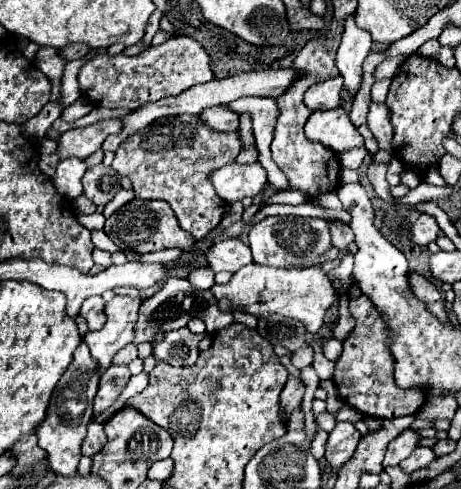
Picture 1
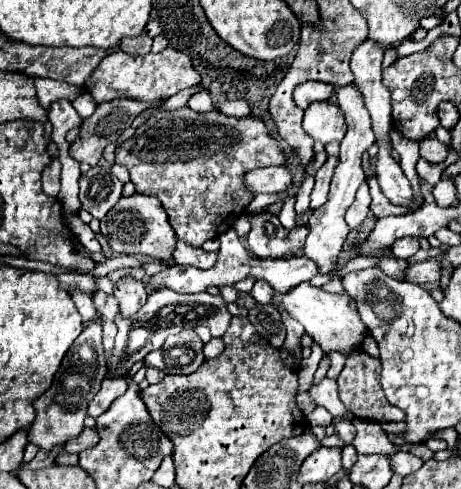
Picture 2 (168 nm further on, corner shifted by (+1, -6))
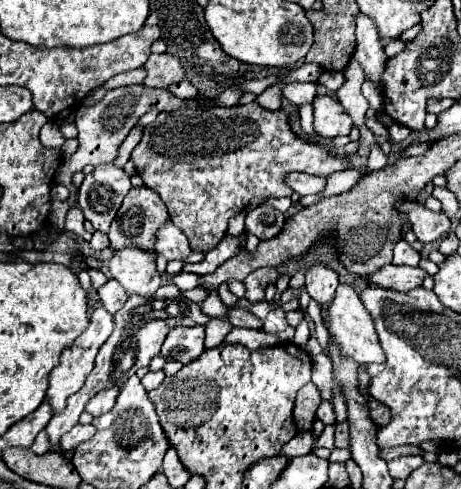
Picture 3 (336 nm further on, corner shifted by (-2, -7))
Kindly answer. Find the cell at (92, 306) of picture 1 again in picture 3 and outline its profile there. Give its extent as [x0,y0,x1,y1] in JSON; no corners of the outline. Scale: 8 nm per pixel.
[99,280,129,314]

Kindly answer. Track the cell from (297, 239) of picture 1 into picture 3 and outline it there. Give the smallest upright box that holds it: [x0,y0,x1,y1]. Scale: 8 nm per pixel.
[245,204,285,240]

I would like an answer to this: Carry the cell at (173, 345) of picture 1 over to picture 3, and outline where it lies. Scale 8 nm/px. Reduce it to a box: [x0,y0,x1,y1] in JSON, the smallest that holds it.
[161,326,205,364]

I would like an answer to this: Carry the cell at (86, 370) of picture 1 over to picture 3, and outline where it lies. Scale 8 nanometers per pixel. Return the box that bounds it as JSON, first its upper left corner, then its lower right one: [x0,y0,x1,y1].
[47,306,115,414]

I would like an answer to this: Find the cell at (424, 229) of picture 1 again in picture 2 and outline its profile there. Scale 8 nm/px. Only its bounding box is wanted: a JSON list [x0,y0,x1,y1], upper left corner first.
[392,237,420,259]

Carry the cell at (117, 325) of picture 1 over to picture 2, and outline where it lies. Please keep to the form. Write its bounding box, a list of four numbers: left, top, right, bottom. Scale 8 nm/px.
[114,279,146,319]

